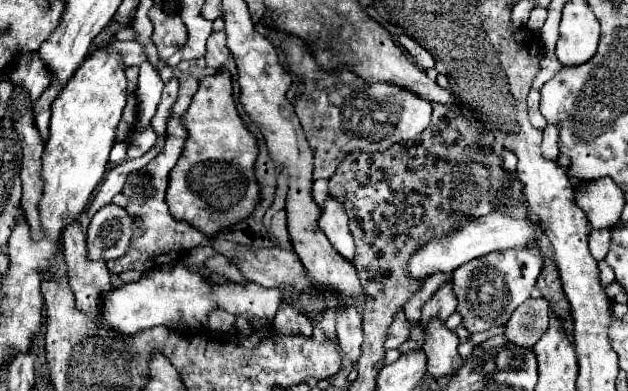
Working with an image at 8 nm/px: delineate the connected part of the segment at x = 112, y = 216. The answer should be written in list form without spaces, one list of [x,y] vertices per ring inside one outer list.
[[[108,204],[92,216],[86,246],[90,260],[116,260],[126,254],[132,236],[132,222],[126,210]]]

